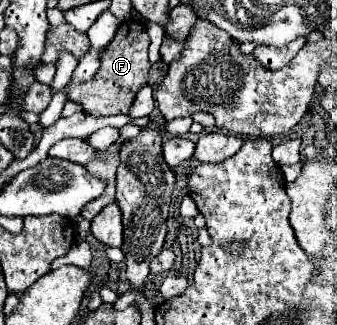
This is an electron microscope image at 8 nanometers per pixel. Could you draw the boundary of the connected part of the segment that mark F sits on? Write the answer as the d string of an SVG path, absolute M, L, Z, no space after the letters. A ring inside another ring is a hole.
M126 19L118 27L114 39L104 47L100 53L100 69L96 75L80 85L66 85L66 97L68 101L78 103L84 113L92 117L102 117L102 115L118 115L118 113L128 113L136 91L142 85L148 85L148 71L150 71L150 61L148 61L148 45L150 37L146 33L146 25L142 21Z

